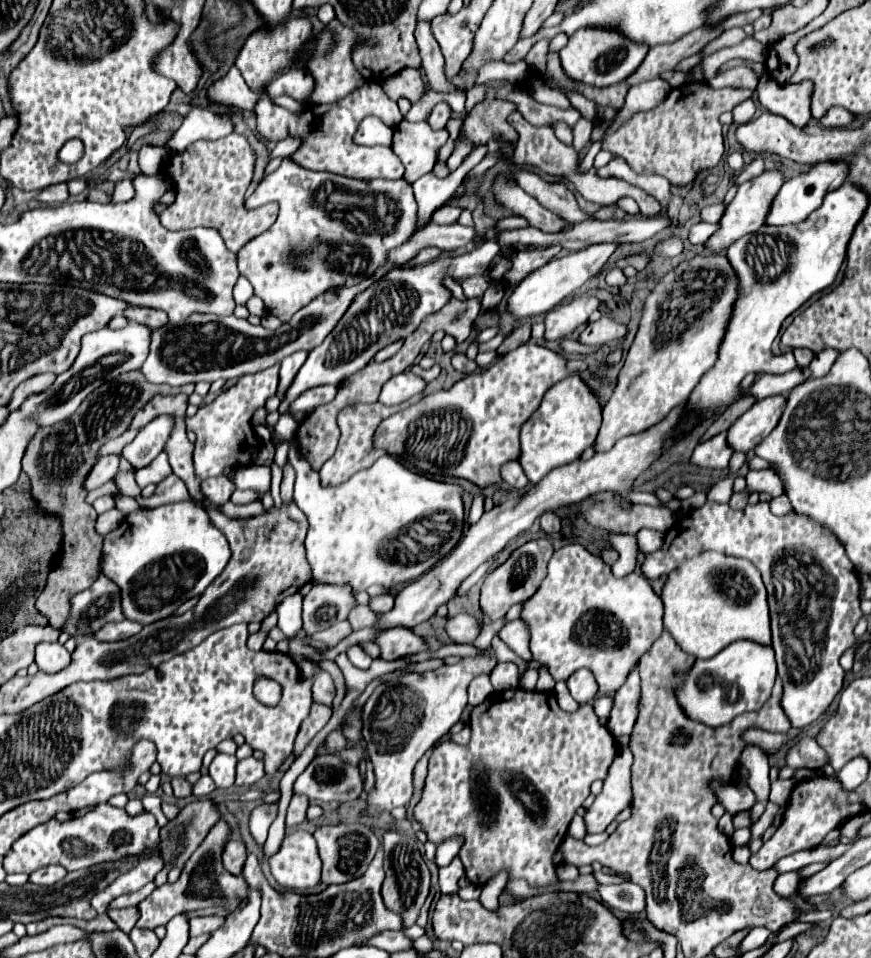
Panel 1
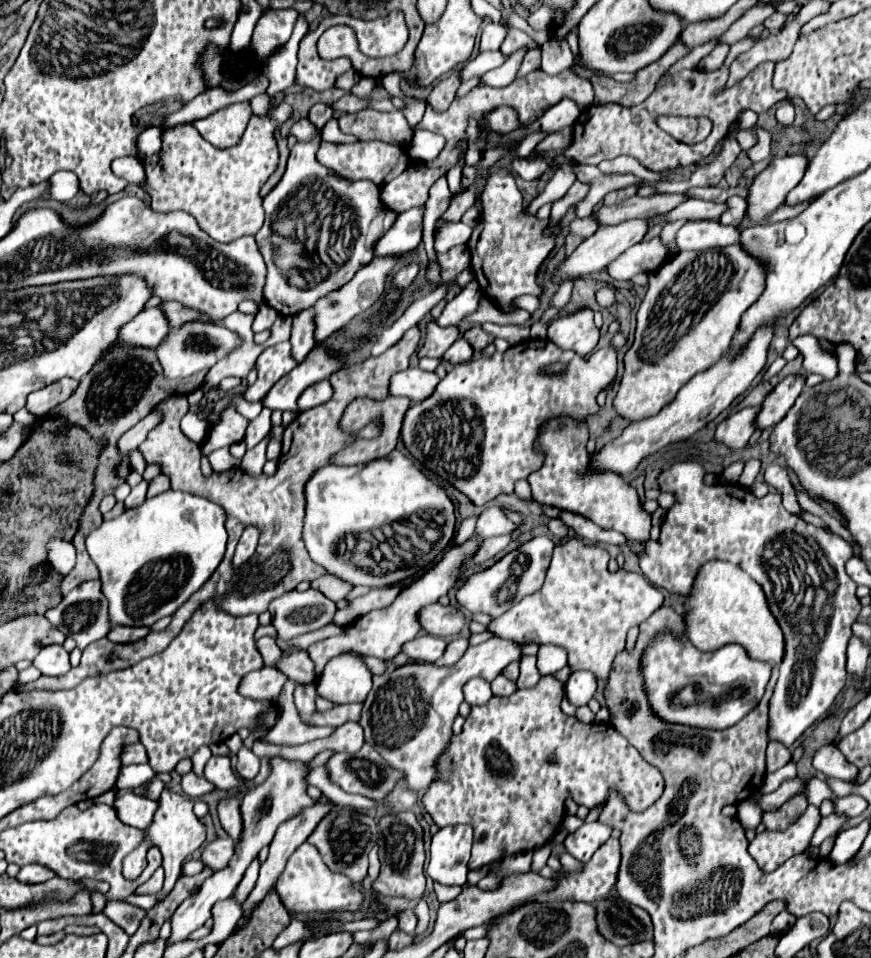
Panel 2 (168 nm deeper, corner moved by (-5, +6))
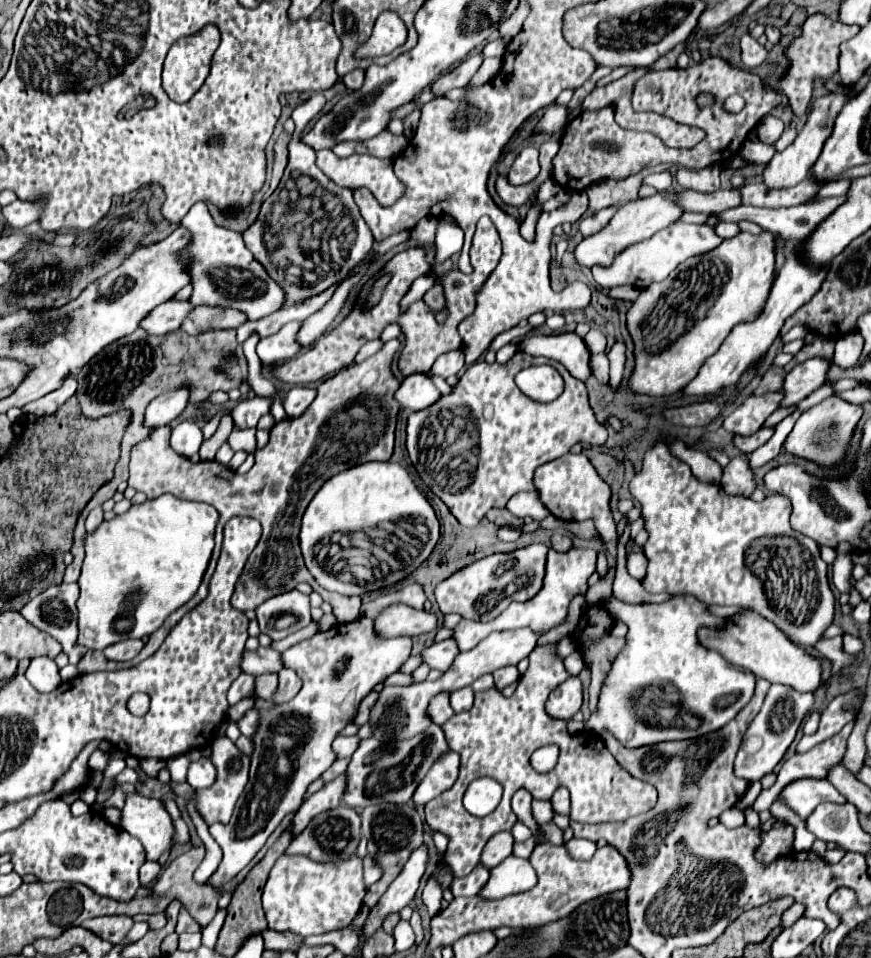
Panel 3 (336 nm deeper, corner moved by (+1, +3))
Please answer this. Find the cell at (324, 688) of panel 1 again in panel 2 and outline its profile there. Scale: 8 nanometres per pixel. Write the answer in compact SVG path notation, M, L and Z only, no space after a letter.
M307 650L295 652L291 656L283 656L277 664L277 668L281 668L287 678L293 678L297 684L305 686L305 684L315 684L317 680L317 672L315 672L315 664L309 658Z

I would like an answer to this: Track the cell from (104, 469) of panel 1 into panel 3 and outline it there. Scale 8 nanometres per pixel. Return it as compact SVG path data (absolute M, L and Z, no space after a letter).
M189 385L163 393L157 399L153 399L153 403L149 403L145 411L145 423L149 423L149 427L167 425L169 421L173 421L183 413L187 403L189 403Z

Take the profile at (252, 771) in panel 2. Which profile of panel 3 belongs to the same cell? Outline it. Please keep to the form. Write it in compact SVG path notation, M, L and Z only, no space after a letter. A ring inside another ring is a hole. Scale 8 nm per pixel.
M217 737L211 745L213 749L213 755L211 755L211 761L213 765L217 767L217 779L211 787L207 789L201 789L197 791L197 811L199 815L203 817L203 821L207 825L213 825L213 823L229 823L231 815L233 815L233 807L239 799L239 795L243 793L245 785L247 785L247 775L249 775L249 757L243 755L231 739L227 737ZM211 807L217 811L217 813L211 813Z

